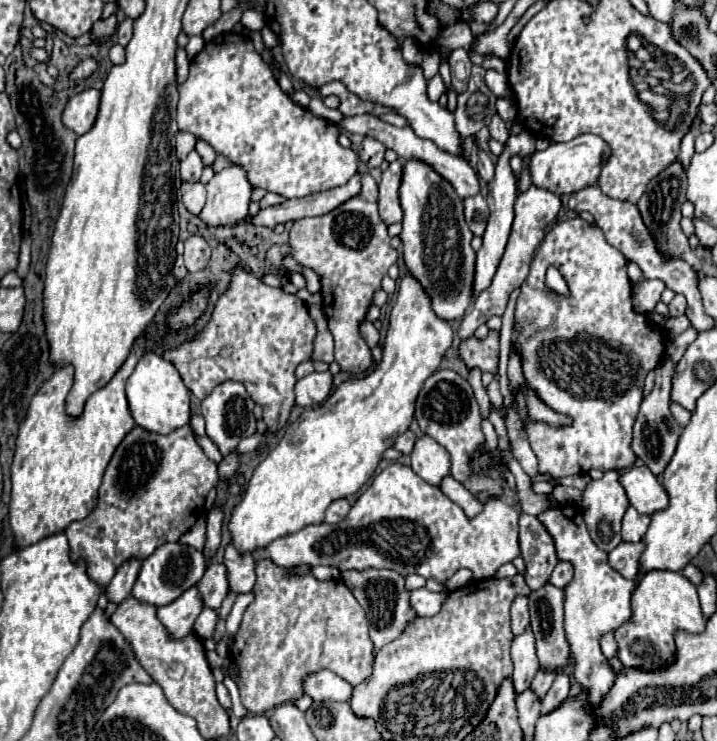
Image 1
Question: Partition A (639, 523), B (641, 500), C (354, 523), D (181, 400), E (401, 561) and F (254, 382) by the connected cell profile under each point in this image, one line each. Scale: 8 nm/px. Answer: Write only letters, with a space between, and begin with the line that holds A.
A
B
C E
D
F

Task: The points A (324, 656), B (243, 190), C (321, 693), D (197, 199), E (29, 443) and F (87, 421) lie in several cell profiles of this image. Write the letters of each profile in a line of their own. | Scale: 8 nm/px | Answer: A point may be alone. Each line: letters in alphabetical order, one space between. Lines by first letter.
A
B
C
D
E F

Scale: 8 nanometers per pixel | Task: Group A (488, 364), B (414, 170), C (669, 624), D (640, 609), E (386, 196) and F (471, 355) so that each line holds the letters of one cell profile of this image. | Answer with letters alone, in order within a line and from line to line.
A F
B
C D
E

